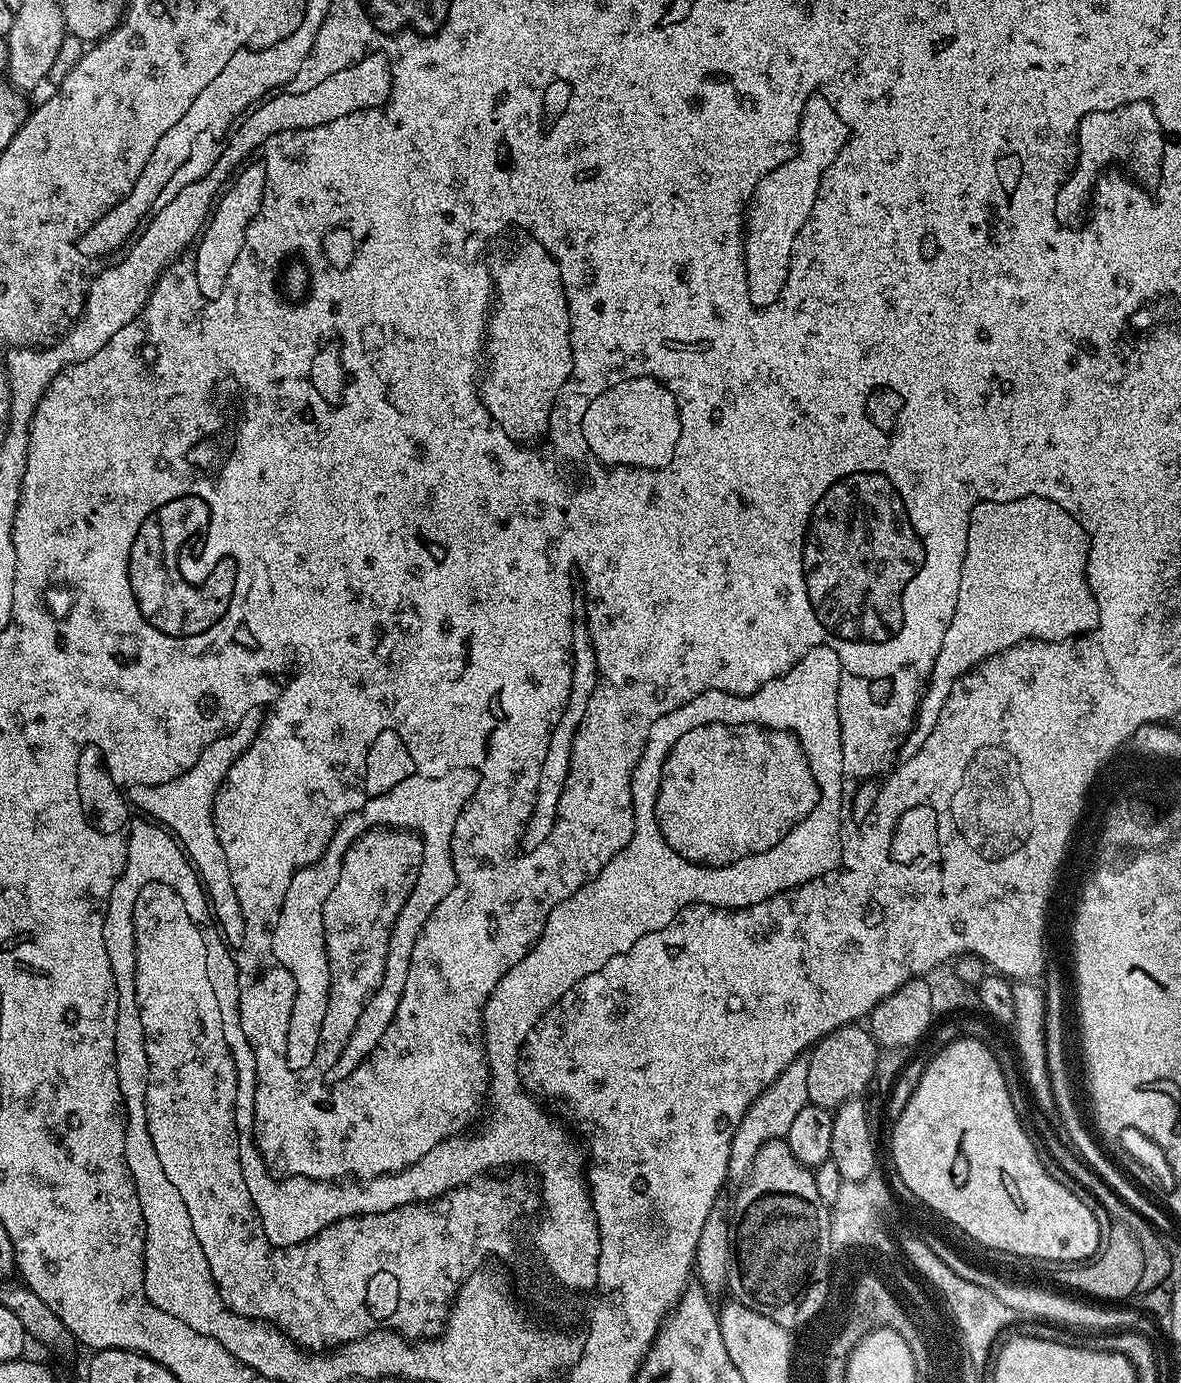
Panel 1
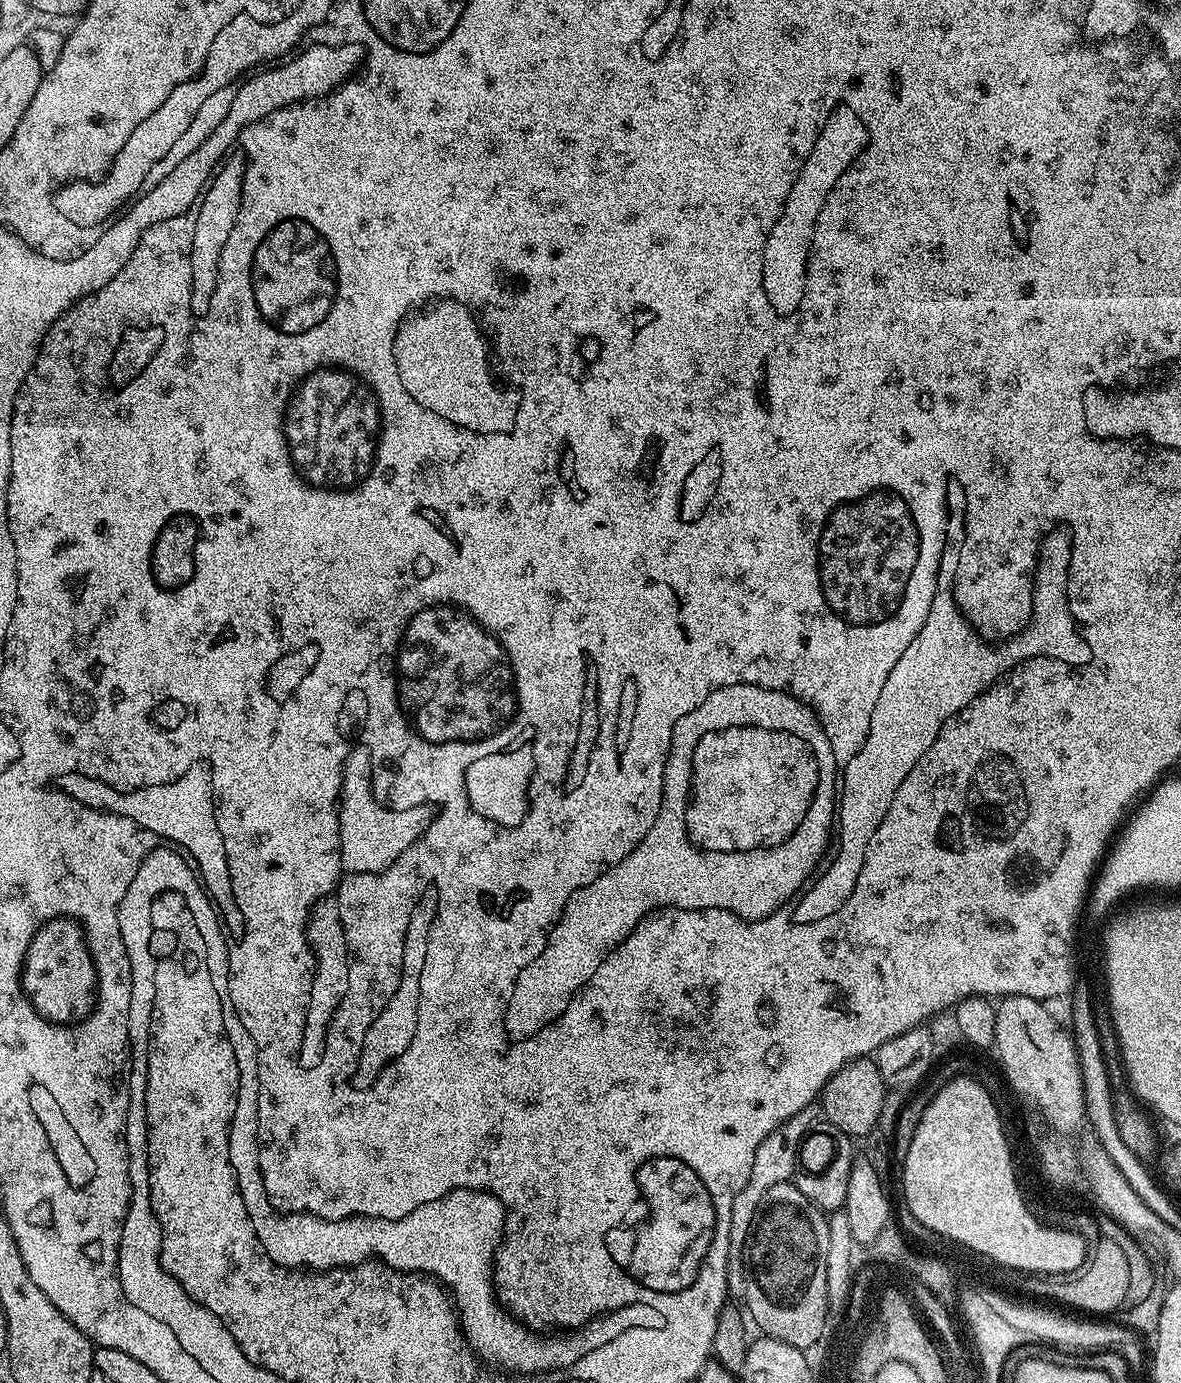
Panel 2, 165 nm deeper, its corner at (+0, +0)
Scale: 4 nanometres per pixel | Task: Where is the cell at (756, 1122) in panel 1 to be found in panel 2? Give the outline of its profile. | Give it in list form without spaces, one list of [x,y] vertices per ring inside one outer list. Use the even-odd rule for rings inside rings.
[[[815,1107],[804,1108],[798,1114],[794,1114],[794,1118],[782,1122],[776,1131],[771,1132],[760,1143],[754,1154],[754,1166],[750,1166],[748,1184],[742,1186],[738,1198],[734,1198],[734,1206],[730,1208],[730,1250],[728,1251],[728,1287],[733,1297],[740,1298],[744,1295],[745,1278],[748,1273],[744,1249],[748,1242],[748,1233],[752,1230],[752,1221],[760,1210],[762,1198],[766,1196],[766,1190],[770,1190],[770,1186],[787,1184],[795,1177],[800,1143],[804,1140],[804,1135],[814,1127],[815,1120],[812,1119],[815,1116],[818,1116]]]

